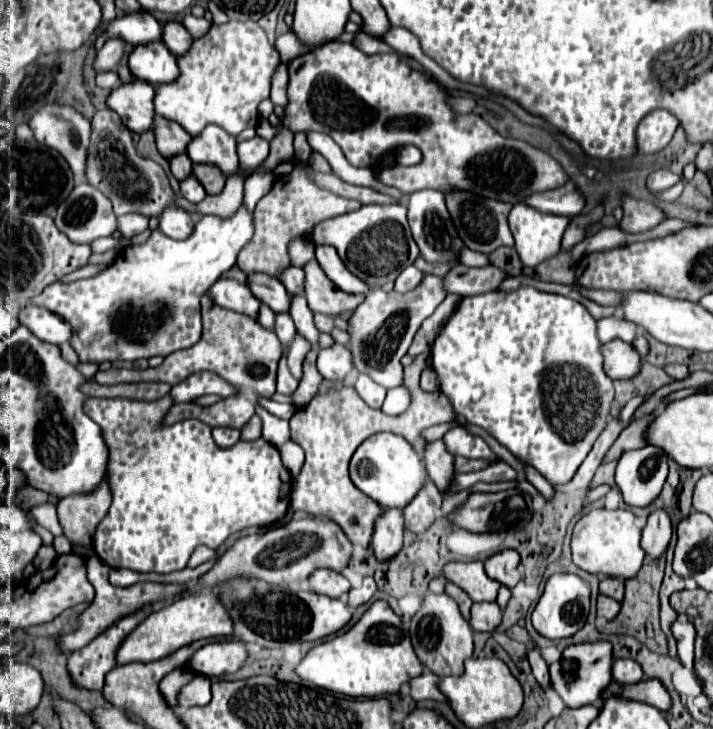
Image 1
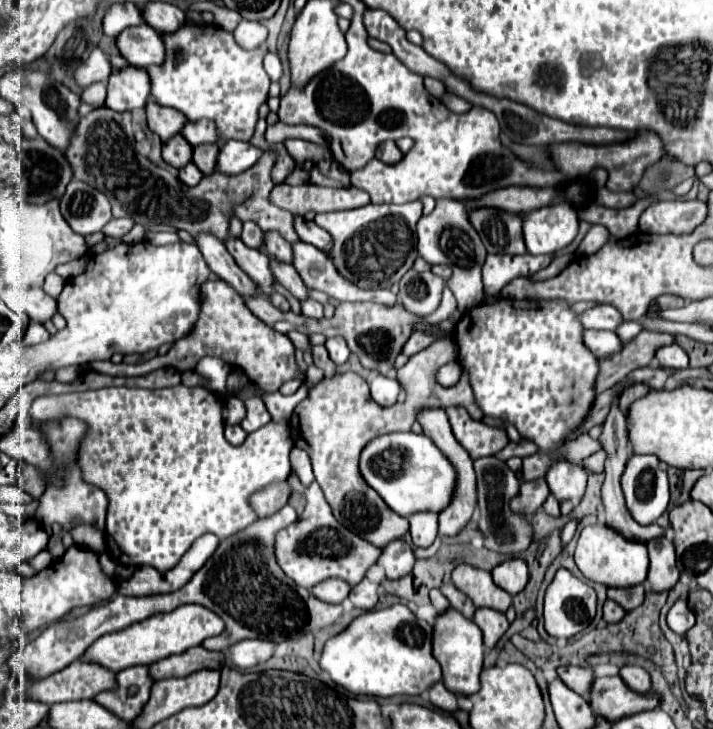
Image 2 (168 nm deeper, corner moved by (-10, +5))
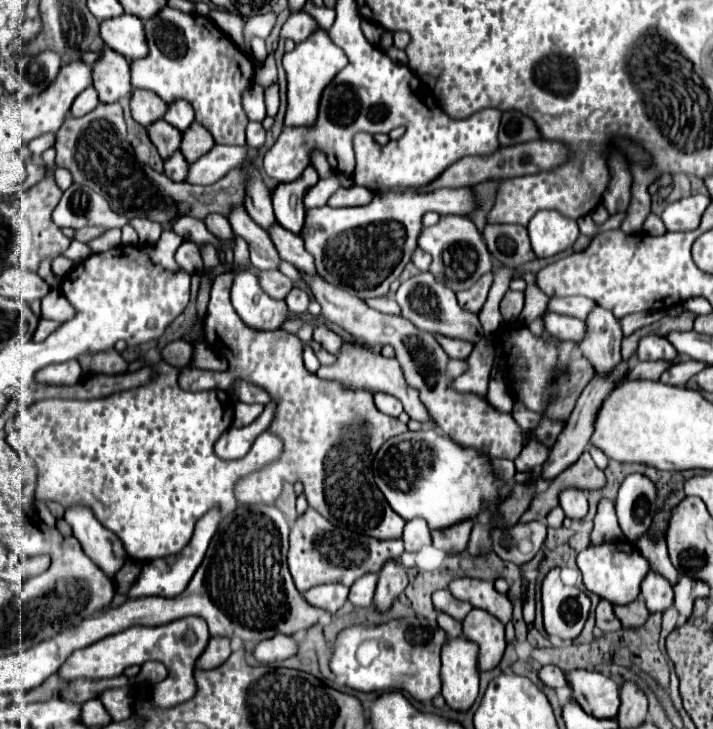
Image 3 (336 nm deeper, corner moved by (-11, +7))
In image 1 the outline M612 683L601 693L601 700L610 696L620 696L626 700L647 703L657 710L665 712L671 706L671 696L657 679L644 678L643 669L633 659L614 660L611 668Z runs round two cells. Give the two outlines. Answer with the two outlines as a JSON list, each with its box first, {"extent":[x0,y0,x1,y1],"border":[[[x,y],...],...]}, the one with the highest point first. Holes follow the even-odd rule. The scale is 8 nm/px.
[{"extent":[611,659,644,685],"border":[[[633,659],[614,660],[611,668],[612,680],[619,684],[631,685],[644,680],[641,665]]]},{"extent":[601,679,671,712],"border":[[[646,679],[641,682],[625,685],[612,680],[608,688],[601,693],[601,700],[610,699],[610,696],[620,696],[626,700],[637,700],[641,703],[647,703],[657,710],[665,712],[671,706],[671,696],[663,684],[657,679]]]}]

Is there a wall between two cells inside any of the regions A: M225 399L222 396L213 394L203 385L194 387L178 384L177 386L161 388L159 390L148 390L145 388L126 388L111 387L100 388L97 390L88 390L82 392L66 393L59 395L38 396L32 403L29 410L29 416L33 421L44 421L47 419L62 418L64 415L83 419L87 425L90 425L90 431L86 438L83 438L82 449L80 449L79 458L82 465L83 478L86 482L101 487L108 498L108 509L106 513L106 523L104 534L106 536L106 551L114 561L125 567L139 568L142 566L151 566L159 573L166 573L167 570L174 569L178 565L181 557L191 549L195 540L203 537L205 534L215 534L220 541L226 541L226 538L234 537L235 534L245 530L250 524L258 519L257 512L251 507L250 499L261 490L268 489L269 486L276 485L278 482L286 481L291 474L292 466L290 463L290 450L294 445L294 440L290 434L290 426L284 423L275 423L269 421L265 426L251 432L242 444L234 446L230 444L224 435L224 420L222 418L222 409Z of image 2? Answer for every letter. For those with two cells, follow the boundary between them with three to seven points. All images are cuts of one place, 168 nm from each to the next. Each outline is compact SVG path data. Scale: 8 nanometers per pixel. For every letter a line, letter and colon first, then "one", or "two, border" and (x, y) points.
A: one

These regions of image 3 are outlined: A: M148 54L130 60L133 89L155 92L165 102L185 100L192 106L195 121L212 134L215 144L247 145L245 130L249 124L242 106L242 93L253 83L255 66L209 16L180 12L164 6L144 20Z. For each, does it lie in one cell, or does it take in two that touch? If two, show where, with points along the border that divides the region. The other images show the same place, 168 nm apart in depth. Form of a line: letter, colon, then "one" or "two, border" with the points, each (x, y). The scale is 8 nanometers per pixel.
A: one

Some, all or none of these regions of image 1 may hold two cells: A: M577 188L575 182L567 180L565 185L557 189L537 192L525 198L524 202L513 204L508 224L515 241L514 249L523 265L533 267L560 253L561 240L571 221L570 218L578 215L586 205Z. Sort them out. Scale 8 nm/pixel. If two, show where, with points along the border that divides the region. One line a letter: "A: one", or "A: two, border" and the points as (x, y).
A: two, border (523, 203), (543, 212), (566, 215), (569, 218)

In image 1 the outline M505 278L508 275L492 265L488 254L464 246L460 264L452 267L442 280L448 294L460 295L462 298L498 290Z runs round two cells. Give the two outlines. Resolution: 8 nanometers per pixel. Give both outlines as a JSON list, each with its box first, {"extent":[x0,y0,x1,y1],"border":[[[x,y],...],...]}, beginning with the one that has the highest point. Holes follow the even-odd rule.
[{"extent":[460,246,491,267],"border":[[[466,246],[462,249],[460,256],[460,264],[467,267],[485,267],[491,266],[491,260],[488,254],[484,254],[478,251],[473,251]]]},{"extent":[442,264,508,298],"border":[[[457,264],[442,280],[448,294],[460,295],[462,298],[498,290],[505,278],[508,278],[508,275],[492,264],[480,268]]]}]

